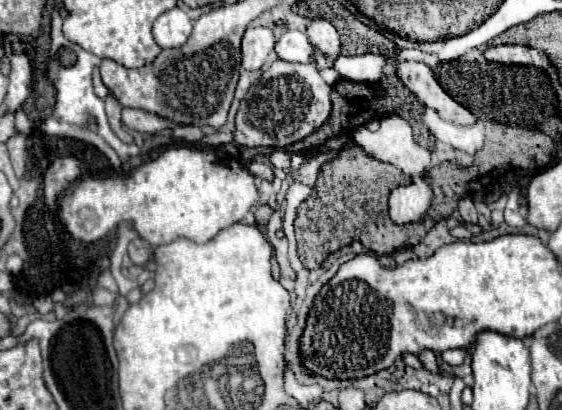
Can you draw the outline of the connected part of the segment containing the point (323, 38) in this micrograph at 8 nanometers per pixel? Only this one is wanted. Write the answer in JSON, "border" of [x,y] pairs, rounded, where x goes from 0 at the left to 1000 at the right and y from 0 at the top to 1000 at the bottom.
{"border":[[[559,49],[544,73],[552,102],[562,112],[562,161],[587,166],[605,132],[605,88],[584,49]]]}

